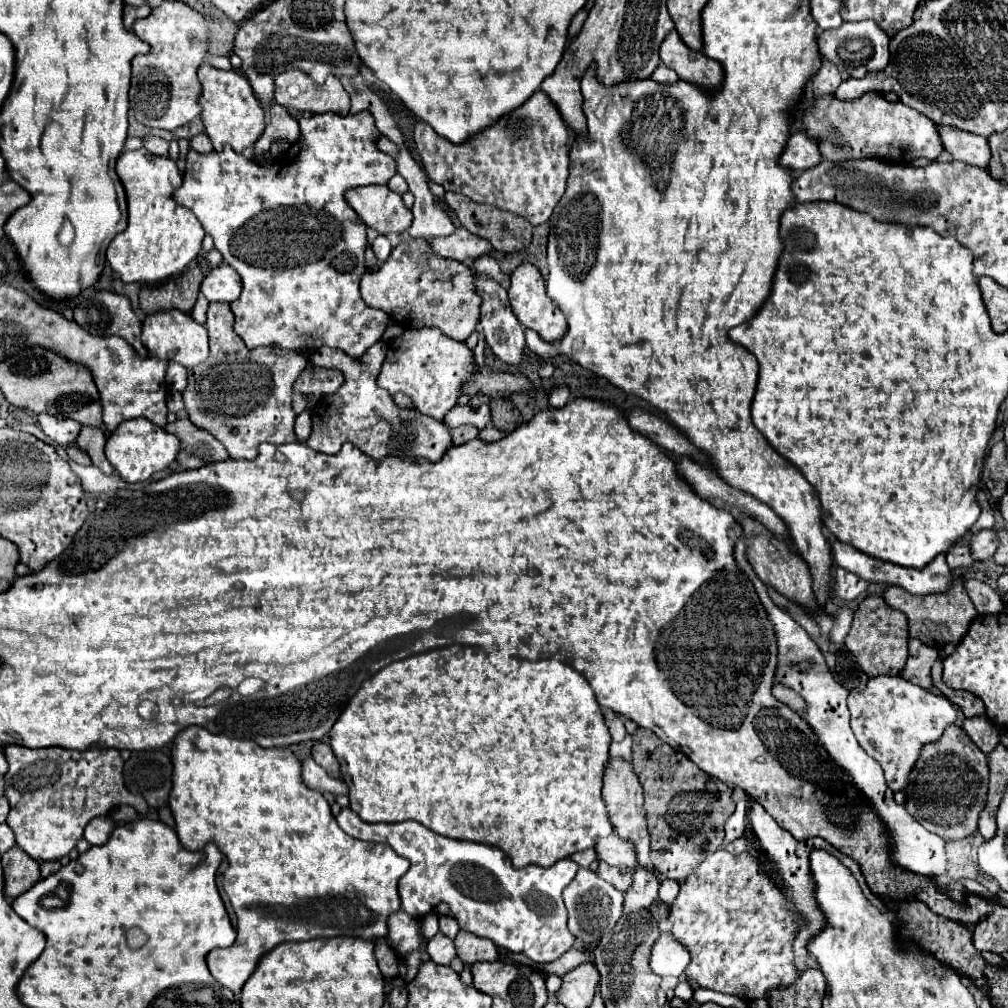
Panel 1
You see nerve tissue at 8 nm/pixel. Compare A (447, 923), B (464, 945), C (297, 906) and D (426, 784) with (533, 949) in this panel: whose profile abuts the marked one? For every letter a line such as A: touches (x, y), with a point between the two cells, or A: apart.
A: touches (455, 920)
B: touches (482, 937)
C: touches (381, 843)
D: touches (457, 839)

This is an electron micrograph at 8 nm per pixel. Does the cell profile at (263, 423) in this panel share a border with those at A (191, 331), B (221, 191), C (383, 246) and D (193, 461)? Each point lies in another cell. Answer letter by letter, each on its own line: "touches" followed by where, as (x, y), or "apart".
A: touches (208, 349)
B: touches (254, 347)
C: apart
D: touches (209, 433)

